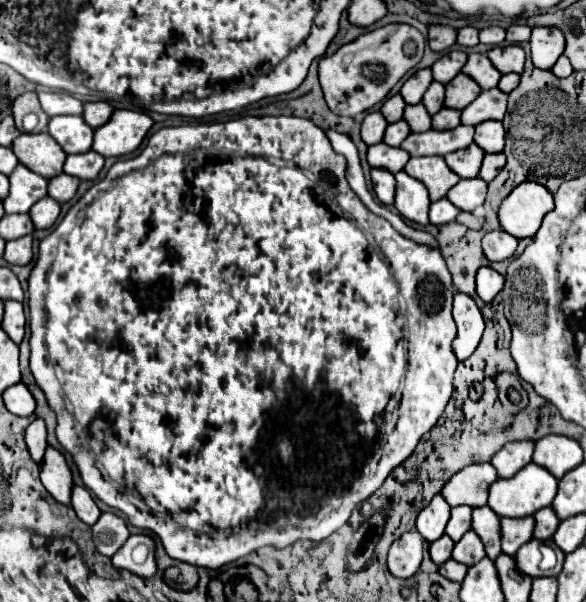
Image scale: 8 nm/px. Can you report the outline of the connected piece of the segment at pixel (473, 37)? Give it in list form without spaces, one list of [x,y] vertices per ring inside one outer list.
[[[473,26],[461,28],[459,34],[457,34],[457,44],[459,44],[459,46],[465,46],[465,48],[477,46],[477,44],[479,44],[479,32],[477,32]]]

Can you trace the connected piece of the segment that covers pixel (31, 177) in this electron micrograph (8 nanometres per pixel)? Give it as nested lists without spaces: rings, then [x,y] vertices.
[[[17,164],[13,174],[9,176],[11,190],[9,196],[3,200],[7,214],[21,214],[29,212],[29,208],[47,196],[47,180],[35,172],[31,172],[27,166]]]

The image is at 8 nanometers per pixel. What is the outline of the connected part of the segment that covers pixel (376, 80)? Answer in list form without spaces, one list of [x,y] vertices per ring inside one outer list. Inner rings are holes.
[[[387,24],[341,46],[333,56],[319,62],[319,82],[329,110],[339,116],[357,116],[369,110],[381,102],[415,64],[419,64],[423,48],[425,38],[409,24]]]

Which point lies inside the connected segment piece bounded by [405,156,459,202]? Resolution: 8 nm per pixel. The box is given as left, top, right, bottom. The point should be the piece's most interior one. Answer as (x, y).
(433, 172)

